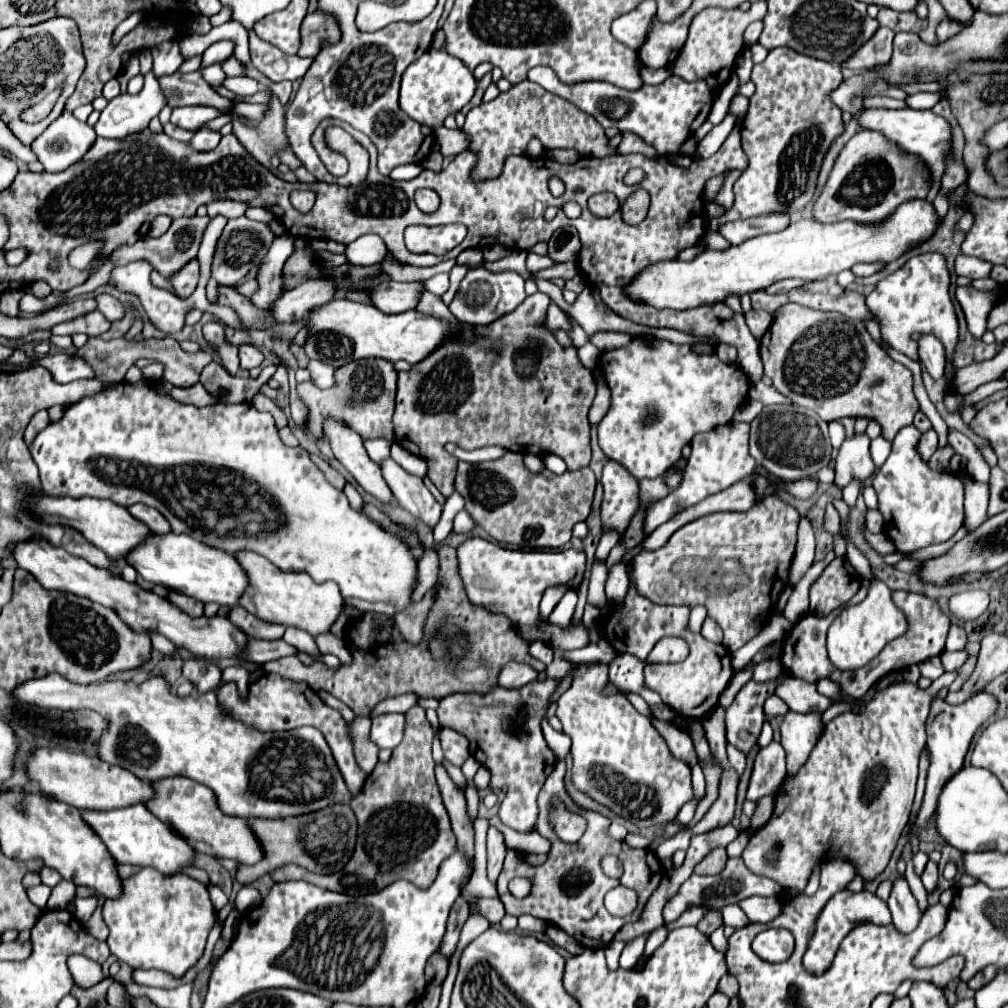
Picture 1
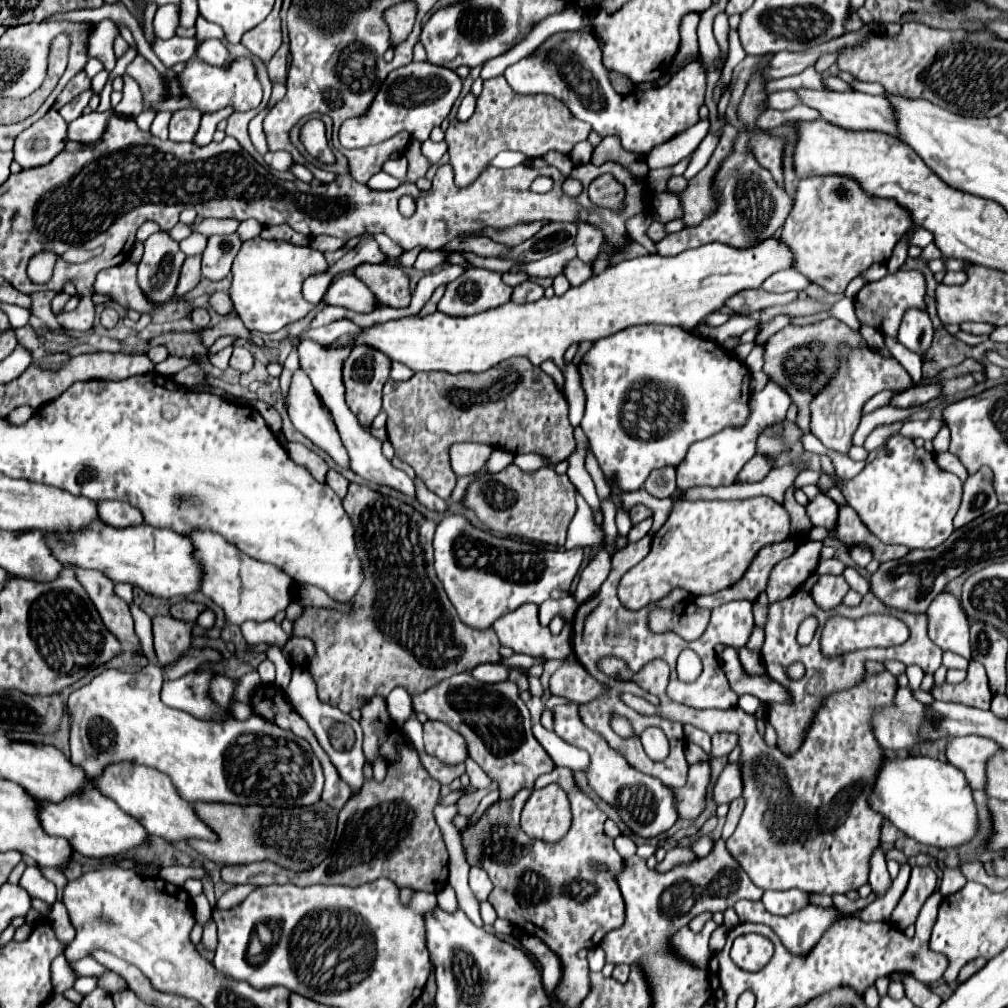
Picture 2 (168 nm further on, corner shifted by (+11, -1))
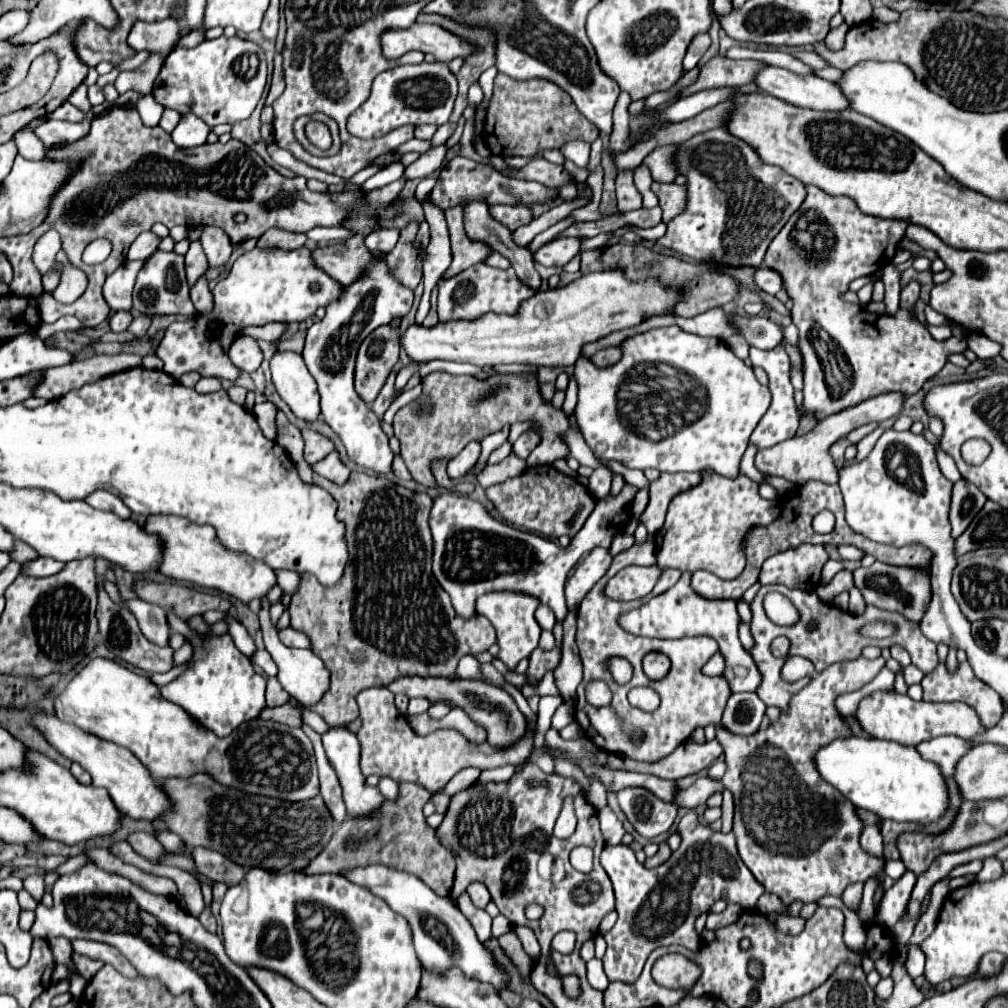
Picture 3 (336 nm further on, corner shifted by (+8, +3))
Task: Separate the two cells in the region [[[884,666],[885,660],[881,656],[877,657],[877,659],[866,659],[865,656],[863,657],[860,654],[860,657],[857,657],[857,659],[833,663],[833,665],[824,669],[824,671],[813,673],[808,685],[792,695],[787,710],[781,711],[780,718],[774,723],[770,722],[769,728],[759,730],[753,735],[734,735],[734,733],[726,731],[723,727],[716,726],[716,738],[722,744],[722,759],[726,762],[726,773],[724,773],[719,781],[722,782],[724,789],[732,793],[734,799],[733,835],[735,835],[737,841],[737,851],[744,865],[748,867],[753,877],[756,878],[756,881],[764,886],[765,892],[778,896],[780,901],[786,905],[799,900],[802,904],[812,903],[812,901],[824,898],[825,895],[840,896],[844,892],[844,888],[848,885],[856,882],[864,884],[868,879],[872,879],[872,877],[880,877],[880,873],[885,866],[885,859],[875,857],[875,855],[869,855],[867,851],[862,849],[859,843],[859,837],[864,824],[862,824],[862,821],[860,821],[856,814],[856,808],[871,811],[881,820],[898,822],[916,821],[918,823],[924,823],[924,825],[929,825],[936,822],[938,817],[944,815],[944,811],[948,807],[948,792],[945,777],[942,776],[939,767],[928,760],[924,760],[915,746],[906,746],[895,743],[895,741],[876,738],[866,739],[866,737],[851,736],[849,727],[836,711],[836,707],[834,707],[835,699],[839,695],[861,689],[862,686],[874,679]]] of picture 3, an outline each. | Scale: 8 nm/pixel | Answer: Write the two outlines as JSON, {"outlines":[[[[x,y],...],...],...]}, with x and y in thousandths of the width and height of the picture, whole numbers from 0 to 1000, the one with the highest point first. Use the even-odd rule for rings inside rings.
{"outlines":[[[[853,652],[847,655],[826,658],[804,672],[800,682],[786,689],[781,704],[775,705],[774,712],[764,716],[761,723],[747,729],[728,729],[717,721],[710,720],[710,732],[717,742],[716,753],[720,756],[720,767],[713,773],[718,783],[726,787],[729,806],[727,828],[731,844],[740,860],[759,885],[773,890],[783,898],[788,894],[806,896],[818,888],[833,889],[839,879],[849,875],[859,876],[865,870],[873,870],[878,852],[862,848],[852,836],[857,817],[849,808],[849,802],[829,782],[819,777],[810,765],[809,748],[825,734],[844,730],[840,718],[827,701],[828,693],[837,688],[850,686],[867,674],[878,661],[878,655]]],[[[842,730],[825,734],[809,748],[810,765],[847,801],[864,805],[874,813],[926,817],[940,801],[938,771],[932,761],[917,754],[908,740],[888,735]]]]}

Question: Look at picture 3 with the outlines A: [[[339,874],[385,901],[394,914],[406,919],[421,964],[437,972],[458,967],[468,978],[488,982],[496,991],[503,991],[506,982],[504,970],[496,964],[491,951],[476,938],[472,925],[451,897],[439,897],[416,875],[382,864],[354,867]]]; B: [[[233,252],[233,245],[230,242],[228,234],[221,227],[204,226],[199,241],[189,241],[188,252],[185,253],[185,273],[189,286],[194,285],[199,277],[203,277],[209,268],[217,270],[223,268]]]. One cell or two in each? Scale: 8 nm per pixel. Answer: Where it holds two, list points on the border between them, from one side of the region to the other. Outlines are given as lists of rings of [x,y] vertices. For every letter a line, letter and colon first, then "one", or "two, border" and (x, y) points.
A: one
B: two, border (199, 241), (205, 254), (210, 267)

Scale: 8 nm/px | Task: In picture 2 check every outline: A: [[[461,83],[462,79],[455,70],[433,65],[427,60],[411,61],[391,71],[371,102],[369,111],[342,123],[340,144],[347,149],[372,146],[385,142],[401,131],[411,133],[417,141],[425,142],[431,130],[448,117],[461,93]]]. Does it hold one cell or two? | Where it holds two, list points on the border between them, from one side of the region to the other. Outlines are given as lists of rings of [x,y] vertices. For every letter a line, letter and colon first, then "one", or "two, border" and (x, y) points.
A: one

